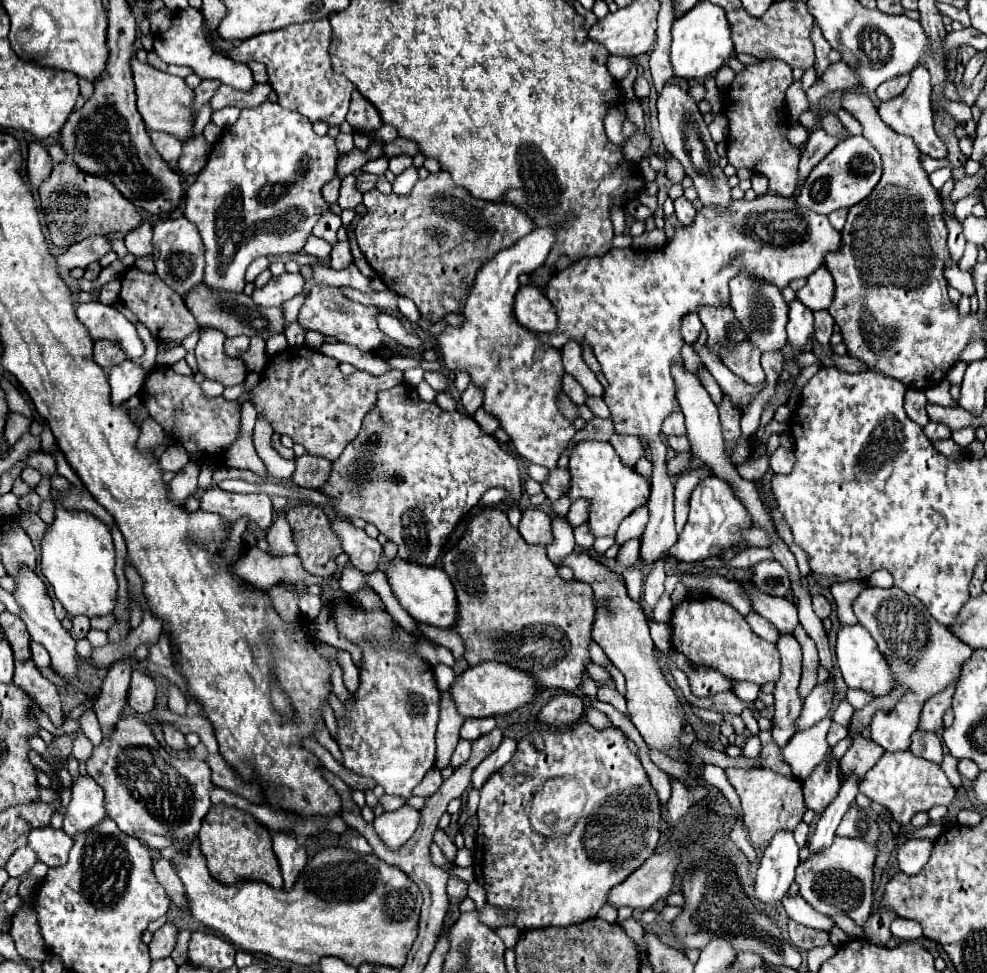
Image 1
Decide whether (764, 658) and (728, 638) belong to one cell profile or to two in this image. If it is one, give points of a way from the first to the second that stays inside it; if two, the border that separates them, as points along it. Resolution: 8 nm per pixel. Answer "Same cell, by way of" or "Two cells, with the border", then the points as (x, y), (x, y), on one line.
Same cell, by way of (746, 645)

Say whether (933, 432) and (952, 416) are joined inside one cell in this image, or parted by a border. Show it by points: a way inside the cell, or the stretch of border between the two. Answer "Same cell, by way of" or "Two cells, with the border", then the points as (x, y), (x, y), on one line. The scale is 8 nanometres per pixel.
Two cells, with the border (930, 421), (946, 425), (948, 428), (950, 428), (951, 431)

